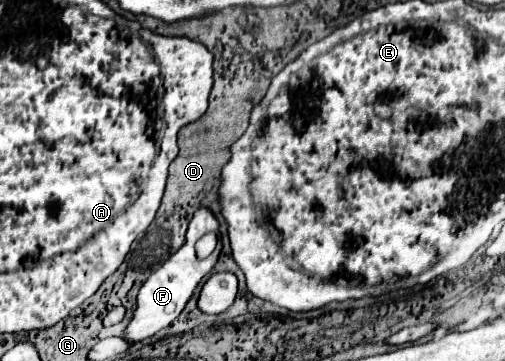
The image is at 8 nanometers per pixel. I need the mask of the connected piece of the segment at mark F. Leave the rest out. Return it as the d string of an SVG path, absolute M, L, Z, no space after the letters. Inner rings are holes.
M200 207L190 225L188 225L188 231L186 231L186 241L184 245L172 255L166 259L166 263L154 271L146 283L142 285L140 293L138 293L138 307L136 307L136 313L132 317L132 321L128 323L126 327L126 337L132 339L132 341L140 341L140 339L146 339L146 337L152 337L156 331L168 327L184 309L184 305L188 303L188 299L192 297L194 289L198 287L198 283L202 281L202 277L206 277L212 267L216 265L218 261L218 255L220 255L220 249L222 249L222 242L220 240L220 231L218 231L218 221L214 219L214 215L210 213L210 209L206 207ZM206 233L216 233L218 237L218 243L216 243L216 249L208 255L208 257L198 257L196 253L196 243L202 235Z

